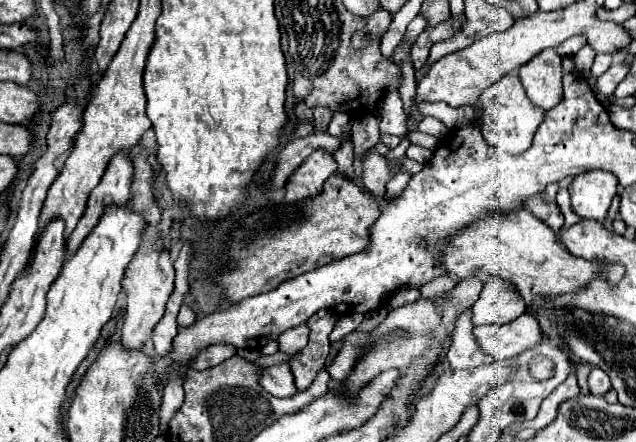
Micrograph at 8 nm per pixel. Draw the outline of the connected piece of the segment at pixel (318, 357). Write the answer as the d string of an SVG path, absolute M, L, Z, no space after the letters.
M318 319L312 323L312 335L308 347L298 351L290 359L290 369L294 373L298 391L310 387L310 383L316 377L316 371L326 363L326 357L328 357L328 341L322 343L322 319Z

